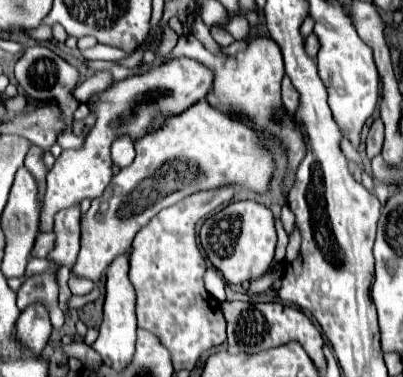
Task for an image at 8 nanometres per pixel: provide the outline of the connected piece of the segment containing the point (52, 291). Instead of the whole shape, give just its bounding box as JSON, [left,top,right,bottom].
[18,273,64,327]

